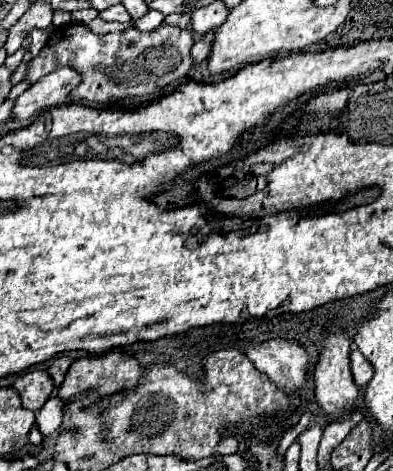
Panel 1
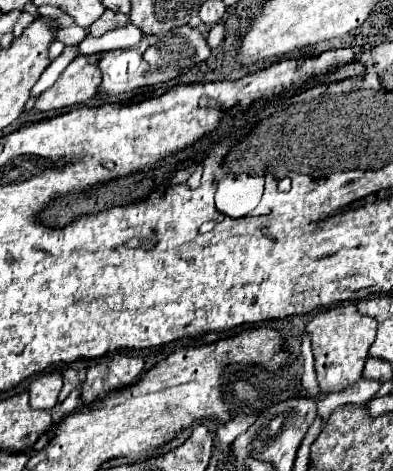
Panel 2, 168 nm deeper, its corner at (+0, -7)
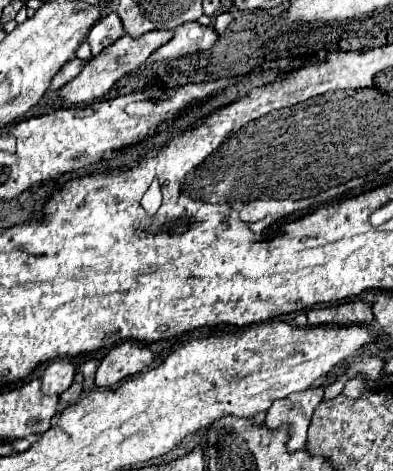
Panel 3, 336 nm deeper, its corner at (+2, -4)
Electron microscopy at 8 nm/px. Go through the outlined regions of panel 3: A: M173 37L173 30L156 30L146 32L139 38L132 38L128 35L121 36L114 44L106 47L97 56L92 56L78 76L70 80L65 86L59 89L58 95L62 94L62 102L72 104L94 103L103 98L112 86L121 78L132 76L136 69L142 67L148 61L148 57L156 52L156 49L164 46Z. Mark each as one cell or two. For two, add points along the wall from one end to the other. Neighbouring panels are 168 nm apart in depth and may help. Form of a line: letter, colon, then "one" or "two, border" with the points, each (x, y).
A: one

